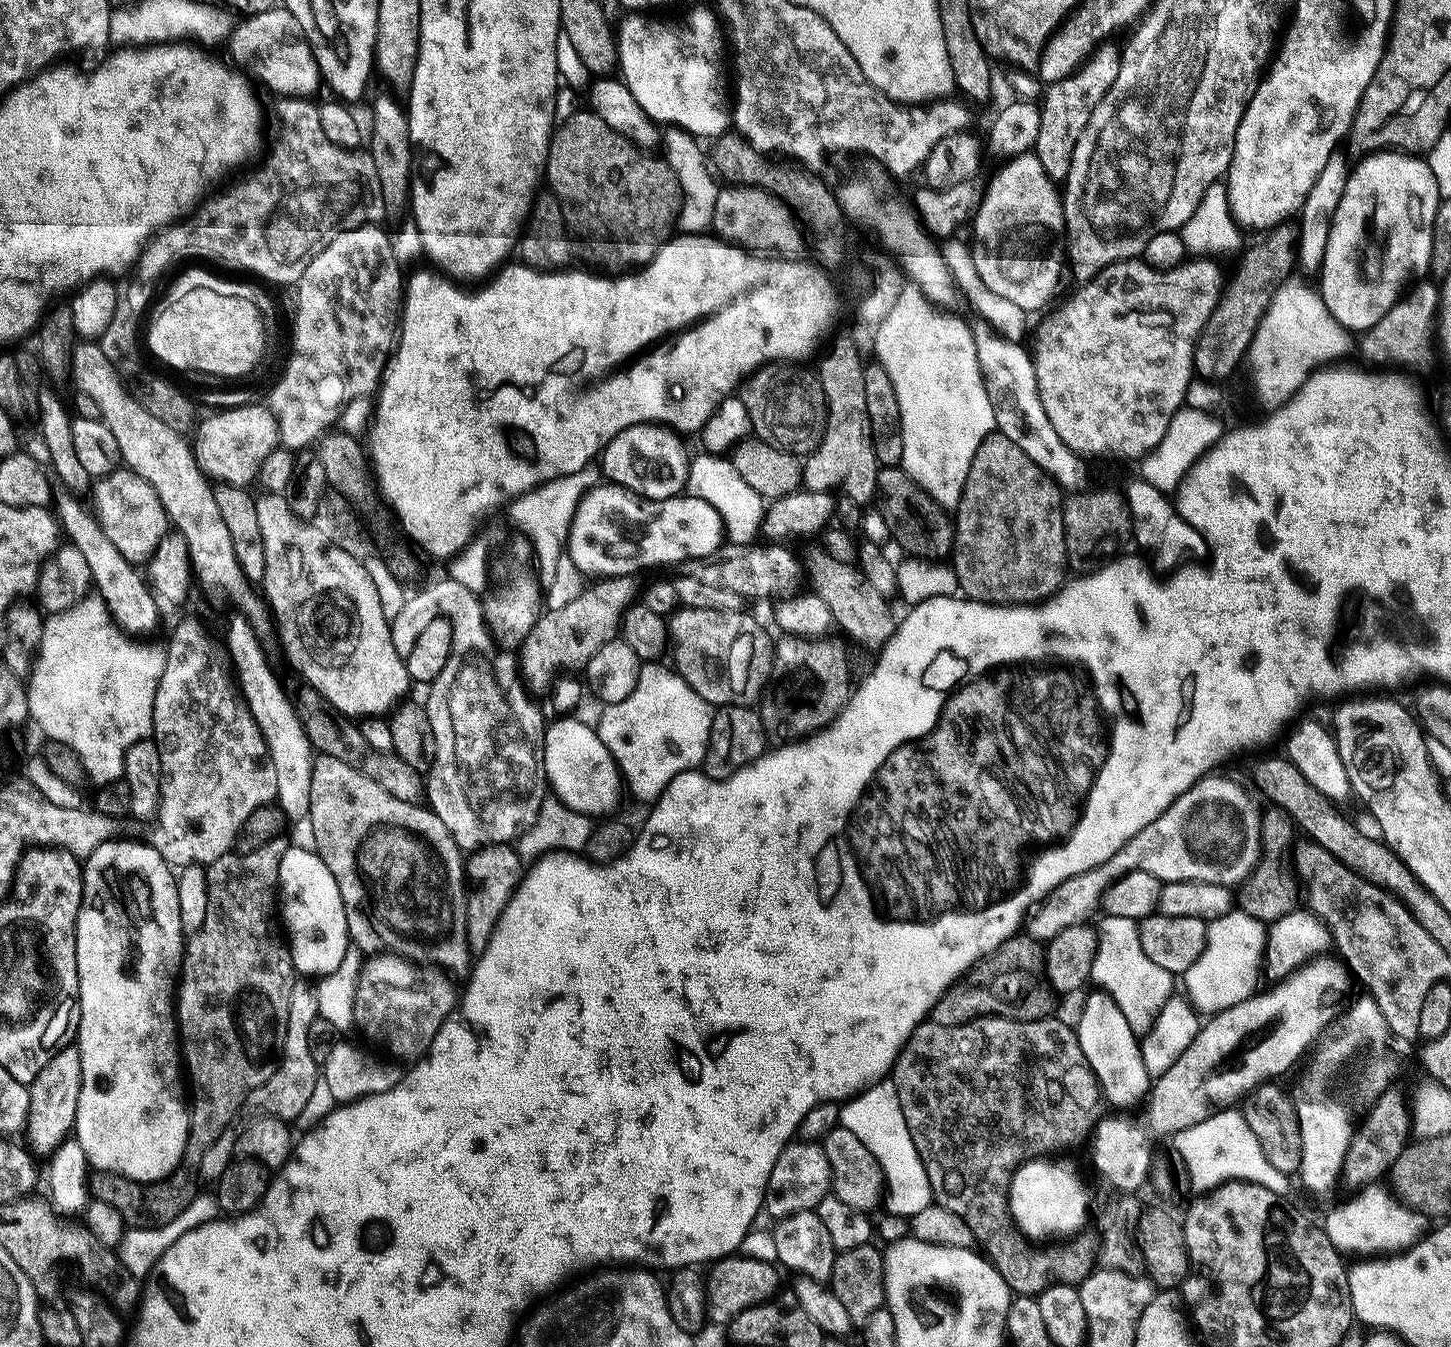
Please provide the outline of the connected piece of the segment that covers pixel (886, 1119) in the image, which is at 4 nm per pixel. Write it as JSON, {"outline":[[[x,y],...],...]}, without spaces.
{"outline":[[[891,1079],[879,1080],[876,1084],[871,1084],[865,1092],[860,1092],[847,1101],[840,1109],[839,1127],[850,1130],[850,1134],[857,1136],[858,1142],[862,1142],[862,1146],[866,1146],[866,1150],[874,1156],[885,1177],[892,1179],[893,1176],[898,1183],[904,1184],[904,1188],[889,1187],[883,1193],[883,1207],[888,1207],[896,1216],[910,1218],[934,1203],[930,1178],[910,1138],[906,1118],[902,1118],[902,1106],[898,1102],[896,1087]]]}

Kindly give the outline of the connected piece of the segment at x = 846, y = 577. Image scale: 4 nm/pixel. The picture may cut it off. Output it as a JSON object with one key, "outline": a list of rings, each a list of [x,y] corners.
{"outline":[[[820,554],[812,568],[812,578],[820,586],[818,594],[833,612],[835,625],[852,640],[869,644],[874,650],[884,648],[896,633],[897,617],[892,617],[892,608],[886,596],[874,590],[860,569],[852,564],[836,562],[826,554]]]}

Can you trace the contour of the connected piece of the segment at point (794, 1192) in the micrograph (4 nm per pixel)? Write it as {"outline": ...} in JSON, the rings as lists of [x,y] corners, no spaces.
{"outline":[[[797,1139],[787,1144],[782,1154],[778,1154],[778,1162],[774,1162],[774,1170],[770,1170],[770,1182],[762,1197],[763,1211],[769,1212],[776,1222],[796,1212],[811,1212],[820,1205],[824,1196],[829,1195],[831,1186],[830,1164],[826,1162],[823,1147],[816,1142]]]}

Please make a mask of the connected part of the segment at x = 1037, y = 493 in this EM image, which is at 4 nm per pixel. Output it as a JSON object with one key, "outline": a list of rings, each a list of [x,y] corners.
{"outline":[[[993,434],[985,438],[982,446],[978,448],[978,454],[974,456],[974,462],[970,466],[970,474],[966,478],[966,486],[960,489],[960,502],[958,505],[958,511],[960,511],[960,524],[958,520],[958,527],[954,532],[954,557],[956,556],[956,561],[951,561],[950,567],[956,572],[956,577],[960,583],[960,592],[963,593],[965,597],[969,600],[980,600],[983,604],[1002,604],[1005,606],[1035,606],[1053,596],[1064,587],[1066,583],[1066,575],[1064,576],[1064,568],[1069,567],[1068,562],[1068,551],[1066,550],[1066,538],[1064,537],[1064,501],[1065,497],[1062,495],[1062,489],[1056,481],[1052,480],[1049,476],[1044,473],[1042,466],[1038,466],[1038,462],[1033,462],[1028,455],[1025,454],[1019,446],[1014,446],[1014,442],[1010,442],[1010,438],[999,434]]]}

